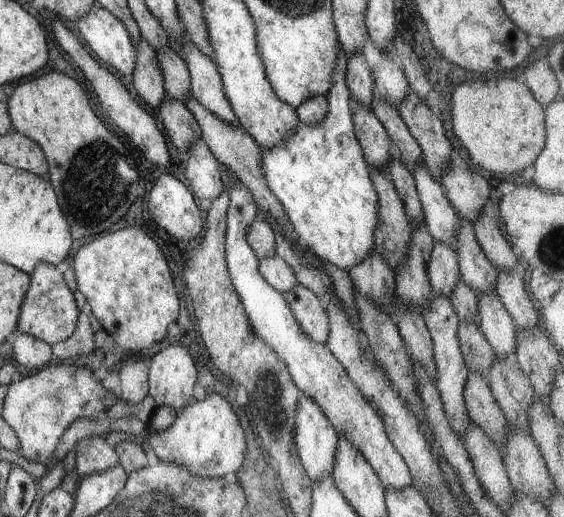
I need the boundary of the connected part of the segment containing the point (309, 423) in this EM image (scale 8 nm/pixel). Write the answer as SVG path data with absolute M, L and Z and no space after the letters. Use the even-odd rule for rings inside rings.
M301 393L295 414L294 442L298 458L313 483L323 474L333 471L338 437L336 429L329 423L318 403Z

